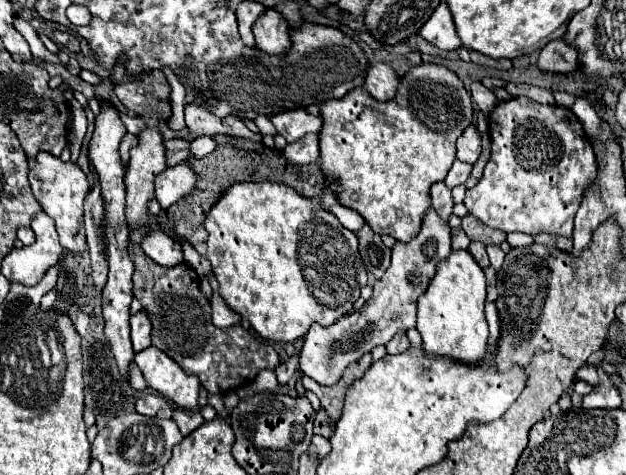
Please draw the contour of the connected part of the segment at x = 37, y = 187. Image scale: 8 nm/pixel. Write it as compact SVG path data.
M41 151L37 157L29 159L29 181L35 199L43 207L43 211L55 221L59 241L65 251L81 253L85 249L85 229L83 229L83 199L91 191L85 173L79 165L63 163L59 157L49 157L49 153Z

